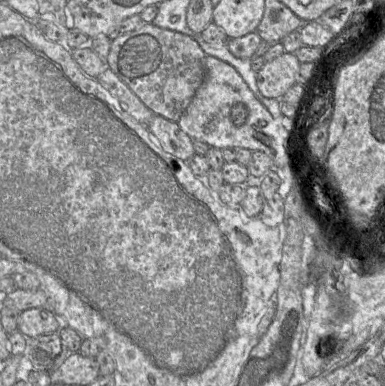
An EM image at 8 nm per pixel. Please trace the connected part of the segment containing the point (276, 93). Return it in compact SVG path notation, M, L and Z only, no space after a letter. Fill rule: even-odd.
M288 52L266 62L257 72L257 86L262 95L266 98L281 99L296 84L300 64L296 55Z

